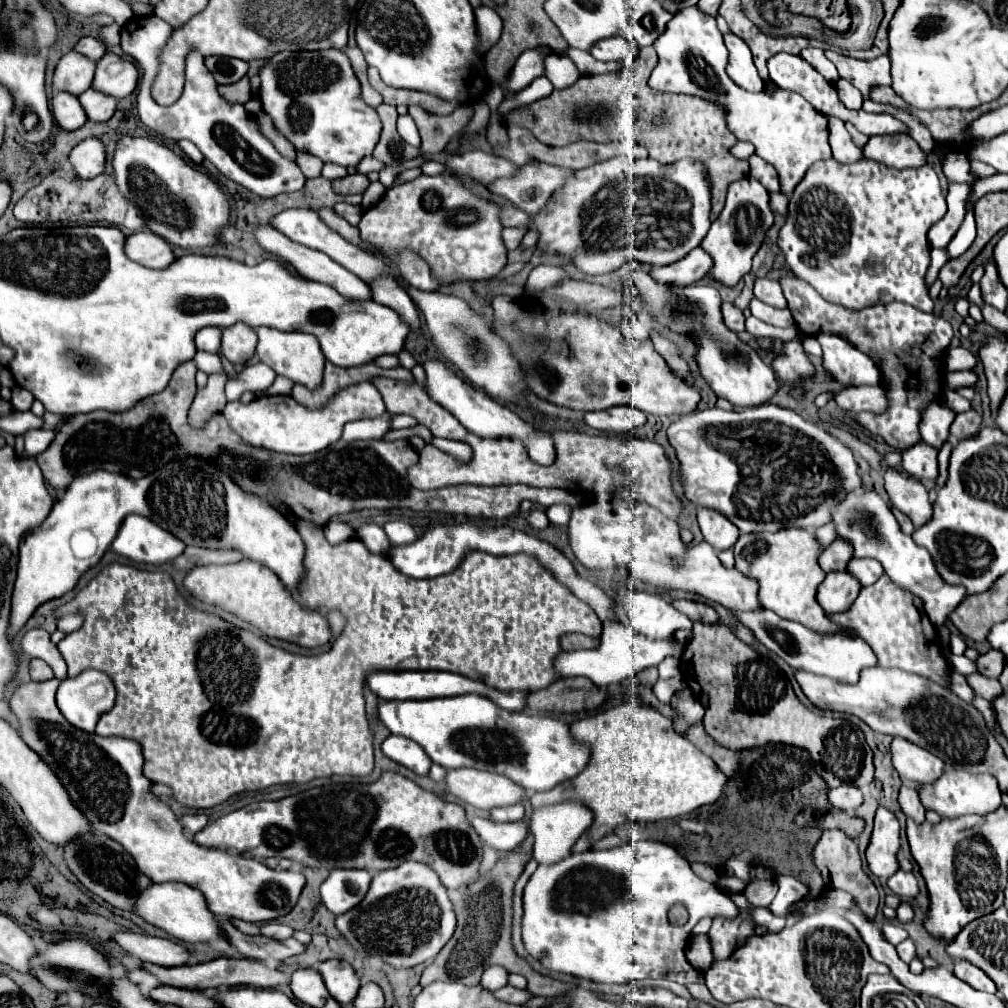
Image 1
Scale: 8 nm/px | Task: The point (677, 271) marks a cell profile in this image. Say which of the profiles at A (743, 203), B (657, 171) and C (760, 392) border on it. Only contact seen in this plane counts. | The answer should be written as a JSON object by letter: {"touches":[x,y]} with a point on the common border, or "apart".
{"A":{"touches":[709,256]},"B":{"touches":[675,261]},"C":{"touches":[666,284]}}

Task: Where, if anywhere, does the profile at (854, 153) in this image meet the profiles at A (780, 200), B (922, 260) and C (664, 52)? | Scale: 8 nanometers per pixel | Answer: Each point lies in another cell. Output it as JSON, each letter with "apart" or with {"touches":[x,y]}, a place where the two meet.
{"A":"apart","B":{"touches":[844,162]},"C":{"touches":[828,134]}}

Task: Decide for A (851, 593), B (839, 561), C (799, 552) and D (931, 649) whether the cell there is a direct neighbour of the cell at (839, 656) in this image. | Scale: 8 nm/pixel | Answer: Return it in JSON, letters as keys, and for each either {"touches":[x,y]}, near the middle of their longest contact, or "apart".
{"A":"apart","B":"apart","C":{"touches":[806,626]},"D":{"touches":[869,646]}}

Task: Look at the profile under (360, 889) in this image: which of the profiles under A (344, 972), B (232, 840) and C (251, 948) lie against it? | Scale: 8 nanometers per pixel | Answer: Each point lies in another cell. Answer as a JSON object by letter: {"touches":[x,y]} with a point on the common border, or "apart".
{"A":"apart","B":{"touches":[347,868]},"C":"apart"}

